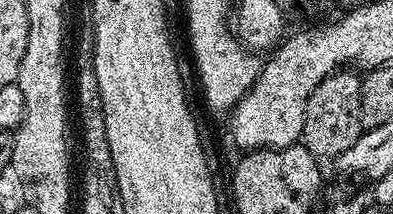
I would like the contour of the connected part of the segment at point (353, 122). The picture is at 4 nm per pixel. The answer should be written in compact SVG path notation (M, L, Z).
M343 68L335 73L329 74L322 83L308 96L308 104L304 112L304 128L302 129L301 145L308 148L308 152L319 160L333 160L340 157L356 140L364 133L362 125L362 113L360 112L360 92L362 91L362 78L353 69Z

